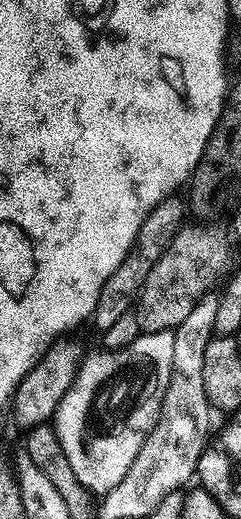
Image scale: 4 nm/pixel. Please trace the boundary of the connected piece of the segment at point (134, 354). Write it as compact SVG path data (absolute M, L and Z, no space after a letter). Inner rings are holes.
M171 330L141 333L139 338L121 350L89 353L80 364L80 371L76 374L70 392L62 396L54 415L56 435L62 444L62 452L66 452L66 460L70 460L70 468L74 468L74 476L82 480L93 496L106 495L121 483L143 442L158 424L163 398L171 380L174 338Z

